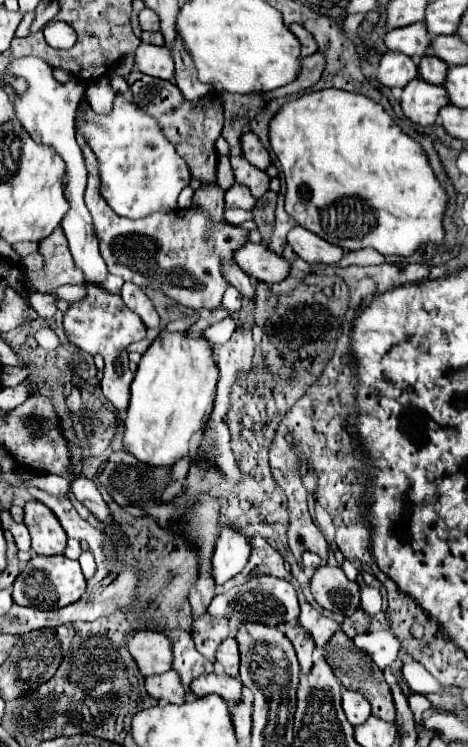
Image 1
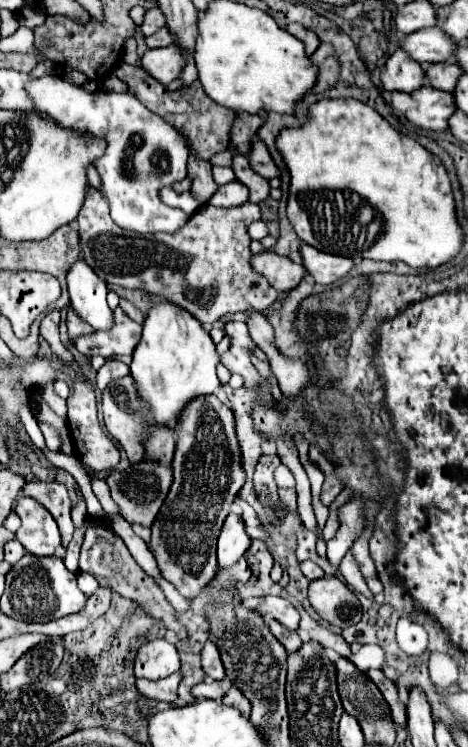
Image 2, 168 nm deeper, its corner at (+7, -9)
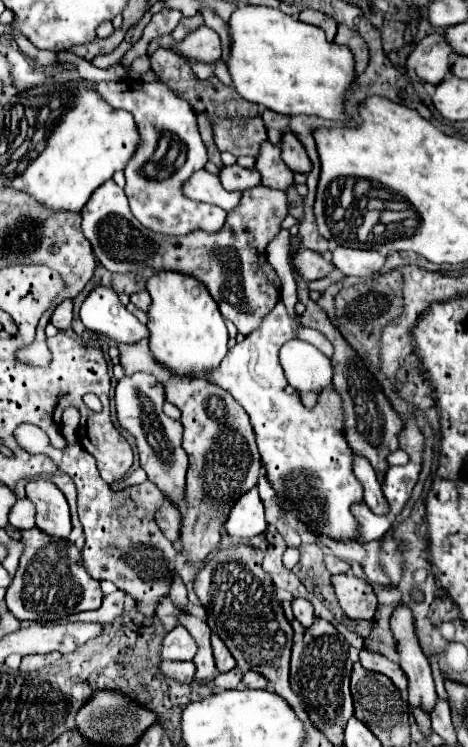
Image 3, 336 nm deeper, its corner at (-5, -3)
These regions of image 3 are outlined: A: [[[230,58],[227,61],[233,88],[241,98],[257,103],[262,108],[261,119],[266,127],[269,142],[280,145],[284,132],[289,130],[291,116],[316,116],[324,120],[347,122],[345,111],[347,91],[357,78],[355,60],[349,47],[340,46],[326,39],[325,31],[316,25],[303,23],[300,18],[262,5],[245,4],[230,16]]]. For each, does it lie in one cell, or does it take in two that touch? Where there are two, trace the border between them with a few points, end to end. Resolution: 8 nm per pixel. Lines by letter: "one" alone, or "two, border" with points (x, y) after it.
A: two, border (262, 109), (267, 107), (270, 110), (290, 116)

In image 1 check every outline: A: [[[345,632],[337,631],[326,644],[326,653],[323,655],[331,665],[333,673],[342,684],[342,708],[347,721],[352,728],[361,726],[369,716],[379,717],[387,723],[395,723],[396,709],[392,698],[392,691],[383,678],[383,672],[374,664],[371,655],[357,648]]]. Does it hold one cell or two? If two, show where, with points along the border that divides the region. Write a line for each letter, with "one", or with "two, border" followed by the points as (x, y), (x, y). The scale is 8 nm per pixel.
A: two, border (343, 688), (358, 691), (370, 705), (371, 714)

